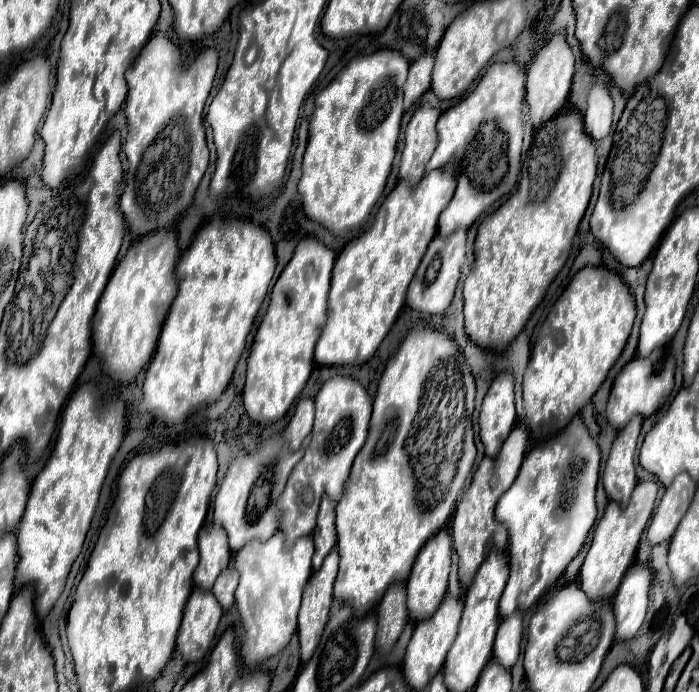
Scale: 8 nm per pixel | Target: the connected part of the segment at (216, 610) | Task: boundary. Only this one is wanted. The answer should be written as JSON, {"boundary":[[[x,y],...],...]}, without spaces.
{"boundary":[[[194,589],[186,603],[184,619],[176,639],[176,649],[186,663],[196,663],[206,657],[220,617],[222,607],[216,597],[212,597],[210,591]]]}

